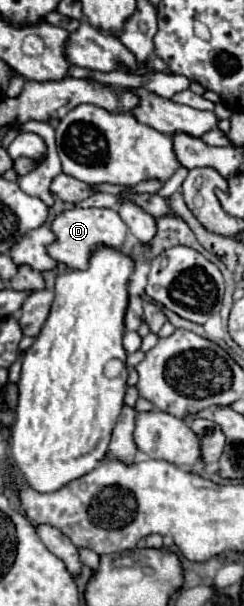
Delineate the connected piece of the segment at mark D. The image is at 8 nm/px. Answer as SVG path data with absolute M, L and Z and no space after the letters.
M73 207L73 209L61 211L49 223L49 229L55 233L55 241L47 245L47 253L55 261L65 263L69 269L85 269L91 249L99 245L111 245L115 249L121 249L127 235L127 225L121 221L119 213L115 209L99 209L99 207L89 207L89 209Z

